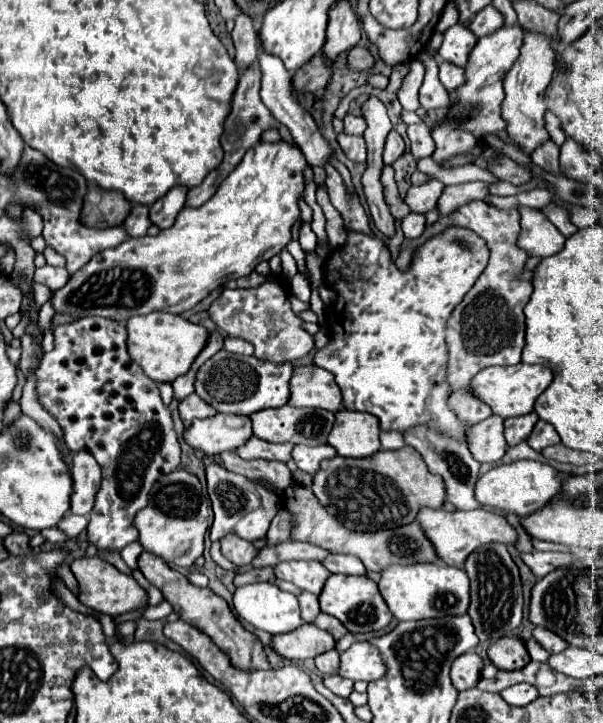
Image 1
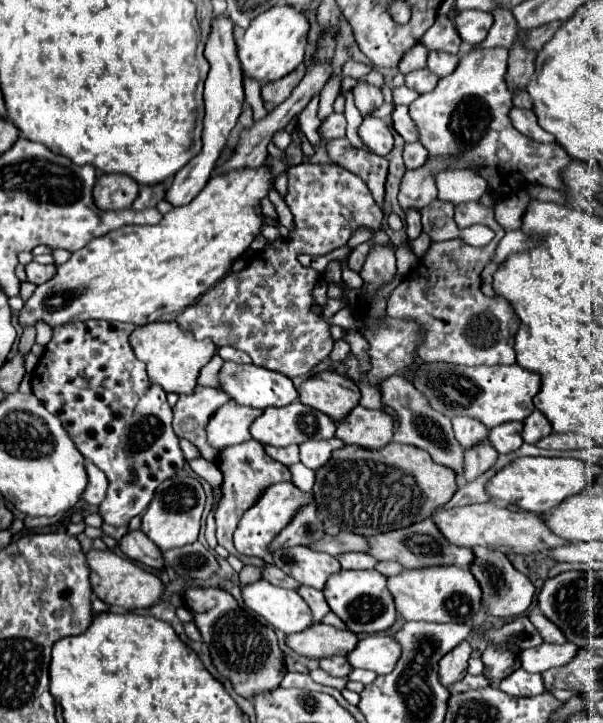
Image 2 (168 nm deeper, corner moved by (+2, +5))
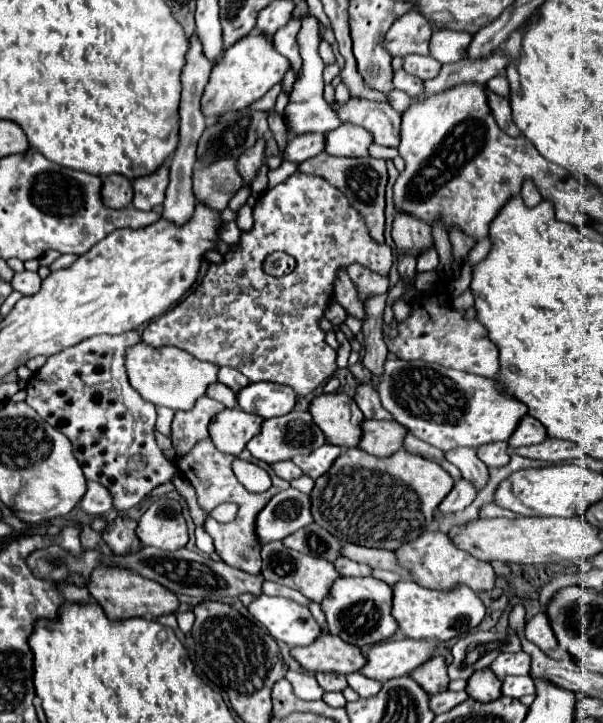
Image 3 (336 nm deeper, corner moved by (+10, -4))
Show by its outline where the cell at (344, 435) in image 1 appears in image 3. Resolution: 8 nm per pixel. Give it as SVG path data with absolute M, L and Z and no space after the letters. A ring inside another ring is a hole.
M363 421L363 439L359 449L375 457L391 457L403 449L407 429L397 421Z

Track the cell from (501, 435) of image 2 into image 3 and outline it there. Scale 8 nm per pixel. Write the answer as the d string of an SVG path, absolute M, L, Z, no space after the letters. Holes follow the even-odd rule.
M493 443L493 445L481 445L477 449L477 457L487 465L487 467L503 467L509 463L509 445L503 443Z

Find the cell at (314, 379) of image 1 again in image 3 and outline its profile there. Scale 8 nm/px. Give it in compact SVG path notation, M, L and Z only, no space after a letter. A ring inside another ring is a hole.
M323 393L313 399L309 413L319 429L323 429L327 443L339 447L357 447L361 441L363 413L357 403L343 393Z

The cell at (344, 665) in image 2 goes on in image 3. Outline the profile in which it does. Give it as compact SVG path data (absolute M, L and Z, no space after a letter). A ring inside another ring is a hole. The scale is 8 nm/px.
M317 673L315 679L323 687L323 691L343 691L347 687L345 675L339 673Z

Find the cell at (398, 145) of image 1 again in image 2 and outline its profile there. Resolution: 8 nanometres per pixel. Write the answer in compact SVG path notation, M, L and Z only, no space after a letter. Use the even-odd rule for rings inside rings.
M373 116L363 120L363 124L359 126L359 136L379 156L387 156L395 144L387 122L381 118L373 118Z

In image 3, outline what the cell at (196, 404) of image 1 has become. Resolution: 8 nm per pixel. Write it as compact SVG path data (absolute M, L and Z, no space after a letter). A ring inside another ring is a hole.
M201 397L189 413L175 413L173 419L173 449L177 455L187 453L193 445L209 437L209 421L225 409L223 403Z

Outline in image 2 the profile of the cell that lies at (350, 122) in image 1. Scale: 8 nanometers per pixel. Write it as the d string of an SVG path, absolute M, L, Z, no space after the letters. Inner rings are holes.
M333 112L333 114L323 122L323 126L319 128L319 134L321 134L323 142L327 142L327 140L333 140L333 138L343 138L343 136L345 136L345 128L347 128L345 116Z

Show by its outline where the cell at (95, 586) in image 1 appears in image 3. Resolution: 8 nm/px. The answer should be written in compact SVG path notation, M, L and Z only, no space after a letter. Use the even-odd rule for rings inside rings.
M95 569L91 583L87 585L91 597L103 605L103 611L109 619L131 619L131 617L161 617L175 613L179 607L179 599L175 593L159 585L157 581L149 581L137 573L125 573L125 569Z

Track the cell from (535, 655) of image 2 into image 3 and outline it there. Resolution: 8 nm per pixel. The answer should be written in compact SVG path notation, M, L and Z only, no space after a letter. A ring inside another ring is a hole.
M517 651L517 653L499 653L489 669L499 677L499 679L505 679L507 675L529 675L529 655L523 653L523 651Z

